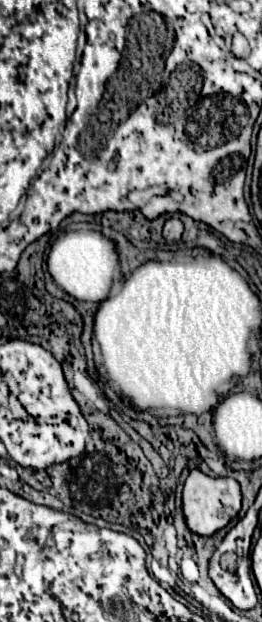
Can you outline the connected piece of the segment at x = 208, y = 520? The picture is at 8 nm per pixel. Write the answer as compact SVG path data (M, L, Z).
M192 469L184 483L184 517L190 531L198 535L214 535L218 529L226 527L242 509L240 483L232 477L208 477L200 469Z

